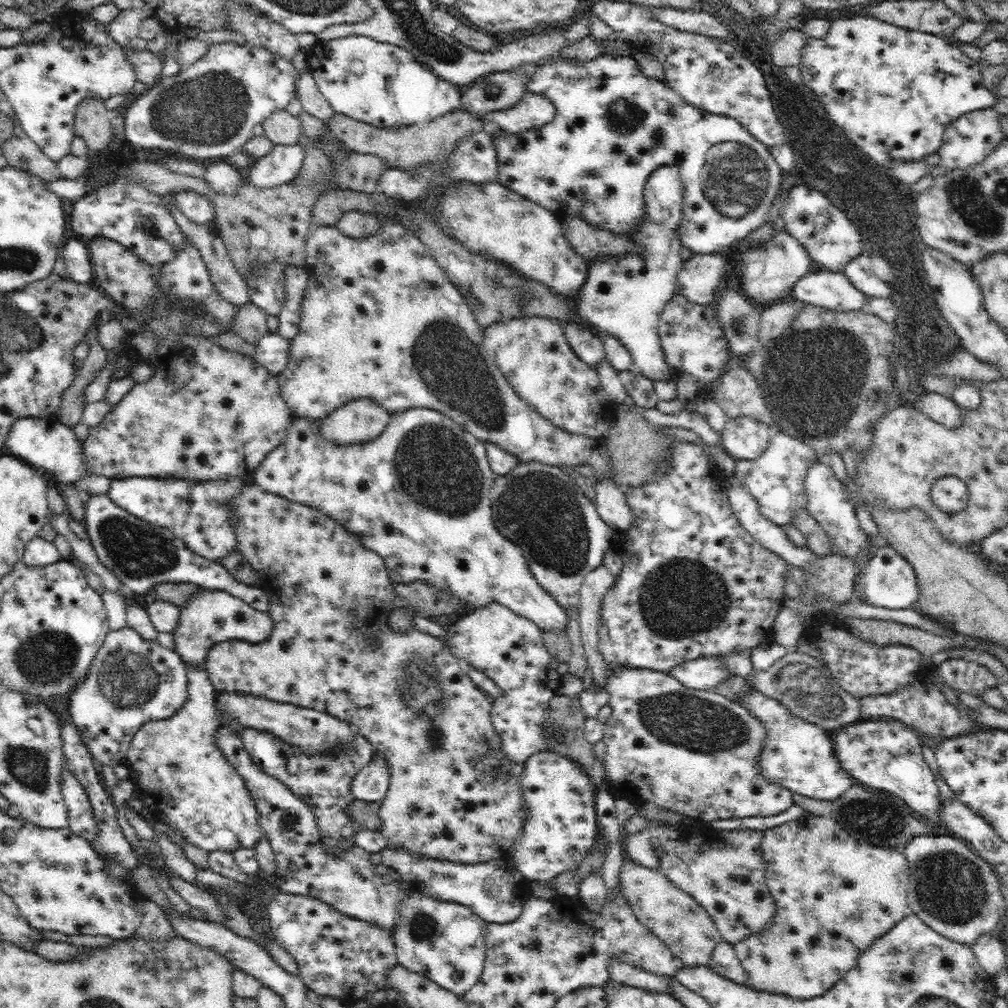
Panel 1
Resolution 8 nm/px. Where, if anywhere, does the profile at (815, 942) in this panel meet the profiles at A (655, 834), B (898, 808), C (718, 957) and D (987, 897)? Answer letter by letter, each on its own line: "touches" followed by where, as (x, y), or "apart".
A: touches (769, 891)
B: touches (851, 835)
C: touches (741, 965)
D: touches (908, 878)

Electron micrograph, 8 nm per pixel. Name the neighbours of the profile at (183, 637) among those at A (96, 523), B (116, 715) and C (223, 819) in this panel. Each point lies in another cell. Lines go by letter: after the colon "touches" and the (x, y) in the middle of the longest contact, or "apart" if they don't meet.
A: touches (236, 597)
B: touches (180, 656)
C: touches (195, 665)

